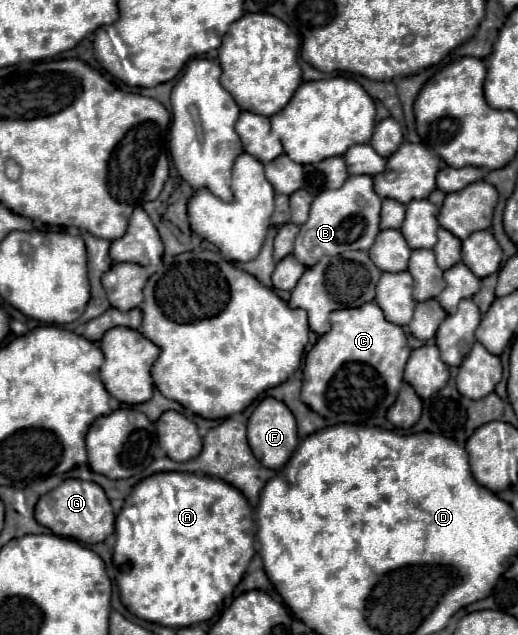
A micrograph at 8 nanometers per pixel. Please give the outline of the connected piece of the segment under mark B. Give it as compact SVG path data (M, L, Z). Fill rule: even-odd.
M350 175L340 189L318 193L310 207L308 221L300 227L294 241L294 255L306 267L312 267L324 255L340 255L344 251L368 251L380 231L380 203L370 175Z

